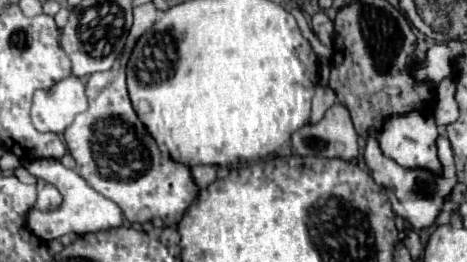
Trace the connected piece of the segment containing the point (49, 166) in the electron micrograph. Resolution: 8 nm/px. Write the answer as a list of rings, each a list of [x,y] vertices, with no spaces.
[[[28,160],[24,164],[24,168],[36,176],[36,178],[42,178],[44,182],[50,182],[54,186],[58,186],[60,194],[63,196],[63,202],[60,204],[60,208],[52,210],[52,212],[42,212],[42,210],[36,210],[32,208],[28,212],[28,228],[42,240],[54,240],[68,234],[68,232],[74,232],[79,236],[88,234],[88,232],[98,232],[98,230],[108,230],[108,228],[118,228],[122,226],[126,216],[122,214],[120,206],[114,204],[110,198],[102,196],[100,192],[96,192],[94,188],[88,186],[88,182],[76,174],[74,170],[68,170],[60,164],[60,160]]]

